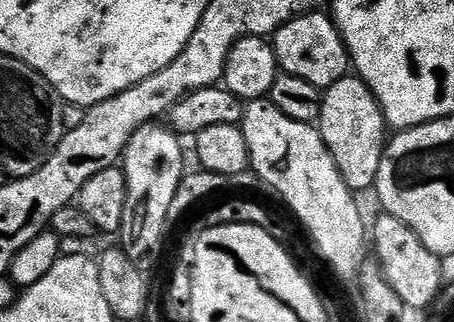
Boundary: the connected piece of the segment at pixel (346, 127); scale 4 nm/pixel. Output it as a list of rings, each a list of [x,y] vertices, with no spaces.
[[[349,75],[323,90],[318,128],[349,188],[353,191],[373,188],[384,154],[386,126],[378,99],[368,84],[355,75]]]

